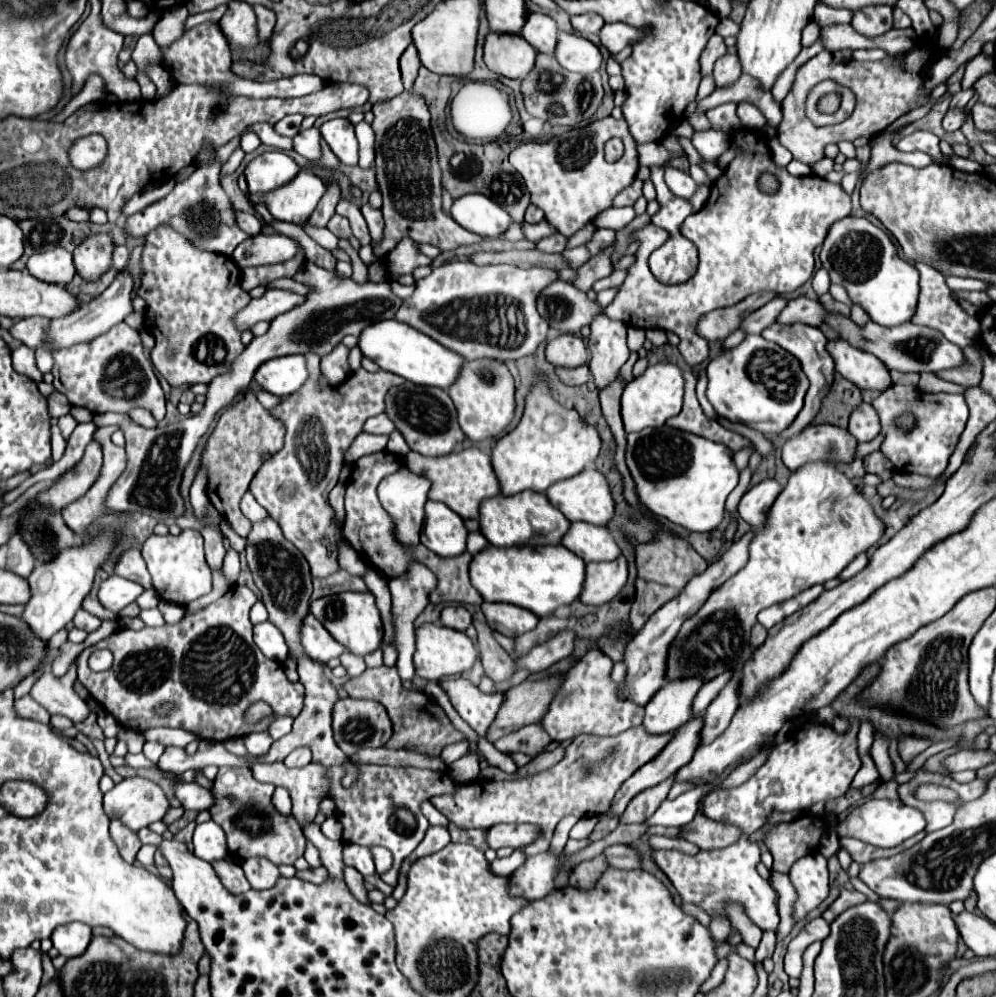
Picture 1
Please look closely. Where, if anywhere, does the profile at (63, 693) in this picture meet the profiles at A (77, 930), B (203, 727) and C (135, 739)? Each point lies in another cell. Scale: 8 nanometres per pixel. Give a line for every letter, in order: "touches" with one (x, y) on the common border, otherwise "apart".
A: apart
B: touches (75, 670)
C: apart

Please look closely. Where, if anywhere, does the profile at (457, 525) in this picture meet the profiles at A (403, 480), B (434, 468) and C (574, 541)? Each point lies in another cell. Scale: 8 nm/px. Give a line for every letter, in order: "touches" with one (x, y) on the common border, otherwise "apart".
A: touches (423, 521)
B: touches (448, 507)
C: apart

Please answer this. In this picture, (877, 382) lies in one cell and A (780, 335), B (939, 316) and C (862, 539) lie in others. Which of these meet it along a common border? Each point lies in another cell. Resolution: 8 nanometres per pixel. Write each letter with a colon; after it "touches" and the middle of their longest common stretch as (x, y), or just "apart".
A: touches (830, 356)
B: apart
C: apart

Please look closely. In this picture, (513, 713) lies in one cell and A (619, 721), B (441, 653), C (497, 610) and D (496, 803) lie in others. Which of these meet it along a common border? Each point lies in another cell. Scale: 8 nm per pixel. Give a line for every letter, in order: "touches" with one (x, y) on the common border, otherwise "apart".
A: touches (551, 698)
B: apart
C: apart
D: apart

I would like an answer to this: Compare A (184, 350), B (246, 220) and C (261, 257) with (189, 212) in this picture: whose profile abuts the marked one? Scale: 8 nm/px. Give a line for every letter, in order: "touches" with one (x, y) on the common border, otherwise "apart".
A: touches (187, 240)
B: touches (239, 226)
C: touches (237, 244)

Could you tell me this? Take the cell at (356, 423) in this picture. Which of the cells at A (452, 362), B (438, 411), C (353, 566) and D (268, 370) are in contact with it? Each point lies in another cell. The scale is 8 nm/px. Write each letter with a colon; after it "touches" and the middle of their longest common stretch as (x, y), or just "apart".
A: touches (394, 373)
B: touches (388, 390)
C: touches (336, 552)
D: touches (303, 384)

